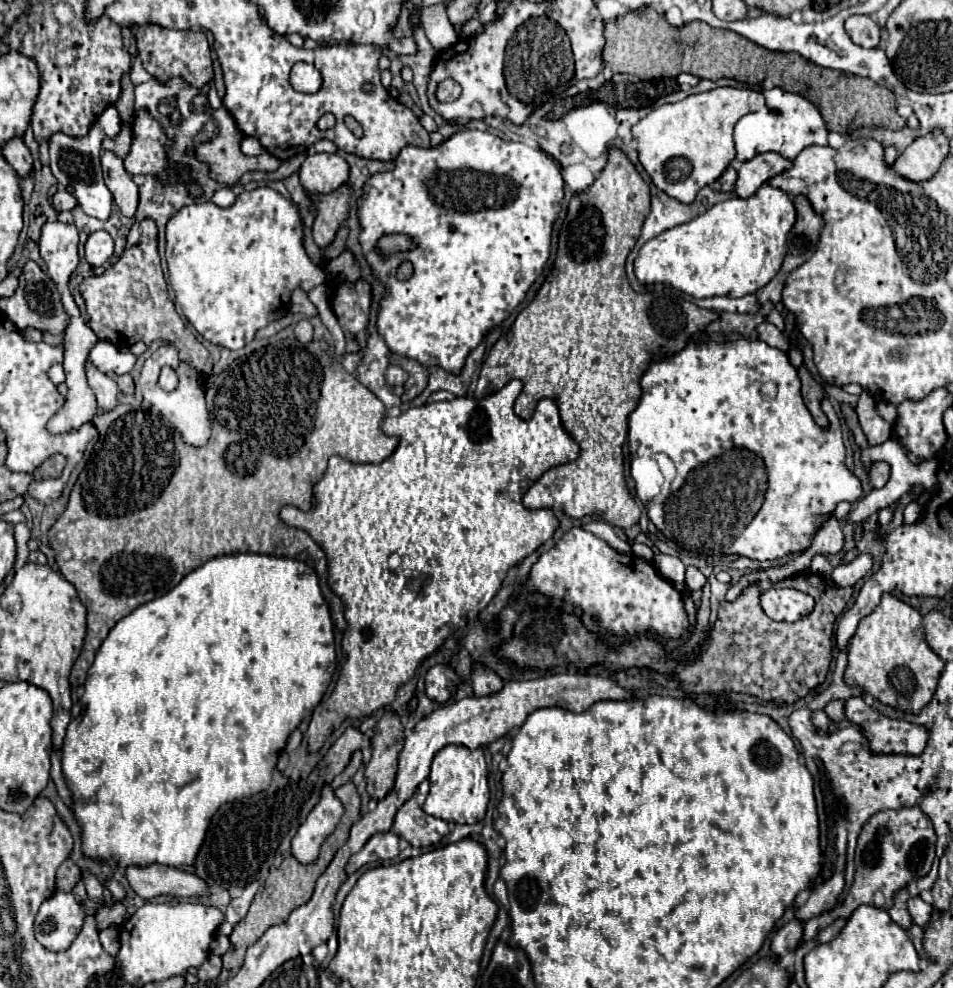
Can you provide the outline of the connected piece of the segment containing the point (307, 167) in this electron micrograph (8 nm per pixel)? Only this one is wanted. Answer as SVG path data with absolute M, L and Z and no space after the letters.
M312 154L300 166L300 184L310 194L330 194L348 180L348 164L338 154Z

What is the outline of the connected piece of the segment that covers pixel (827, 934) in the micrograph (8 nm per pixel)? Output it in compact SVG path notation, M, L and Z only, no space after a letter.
M836 920L836 922L832 922L830 926L826 926L824 930L822 930L822 934L818 934L818 938L816 938L816 942L818 944L824 944L824 942L830 942L842 928L844 928L844 922L846 920Z

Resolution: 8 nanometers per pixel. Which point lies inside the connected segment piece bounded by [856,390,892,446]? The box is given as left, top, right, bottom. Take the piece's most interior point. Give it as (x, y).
(876, 430)

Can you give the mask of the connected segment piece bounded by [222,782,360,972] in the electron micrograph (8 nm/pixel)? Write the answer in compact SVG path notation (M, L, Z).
M346 782L344 786L336 788L334 794L336 794L336 798L344 804L344 816L342 816L344 820L340 820L340 824L336 826L336 830L326 838L326 842L324 842L322 848L320 848L320 856L318 856L316 862L312 862L312 864L300 864L294 856L288 856L278 868L270 870L270 874L264 884L264 890L262 890L260 894L256 894L256 898L254 898L254 902L252 902L252 906L250 906L246 918L244 918L242 922L238 922L238 924L234 926L232 934L230 934L230 944L232 944L232 948L222 956L222 962L224 962L224 968L226 968L226 970L238 972L238 970L242 968L246 948L252 946L270 926L274 926L274 924L278 924L278 922L284 922L286 916L288 916L294 908L298 908L298 906L302 906L302 904L306 904L306 902L310 900L318 876L320 876L320 874L326 870L326 866L332 862L336 850L348 840L350 826L352 826L352 824L358 820L358 816L360 816L360 796L358 796L356 786L354 786L352 782Z

